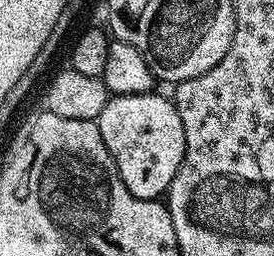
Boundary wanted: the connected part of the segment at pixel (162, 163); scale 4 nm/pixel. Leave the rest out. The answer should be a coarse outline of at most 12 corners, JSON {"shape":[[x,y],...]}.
{"shape":[[115,95],[96,119],[135,197],[160,200],[185,156],[172,98]]}

